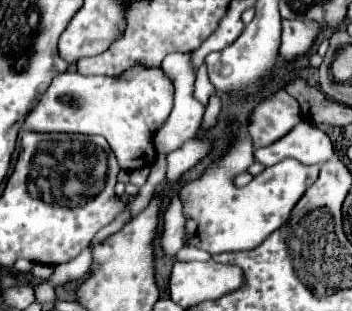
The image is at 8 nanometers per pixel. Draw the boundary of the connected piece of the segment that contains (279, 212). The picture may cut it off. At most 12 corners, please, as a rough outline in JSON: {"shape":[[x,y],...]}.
{"shape":[[238,142],[180,190],[186,244],[256,248],[288,220],[320,166],[286,158],[248,186]]}

